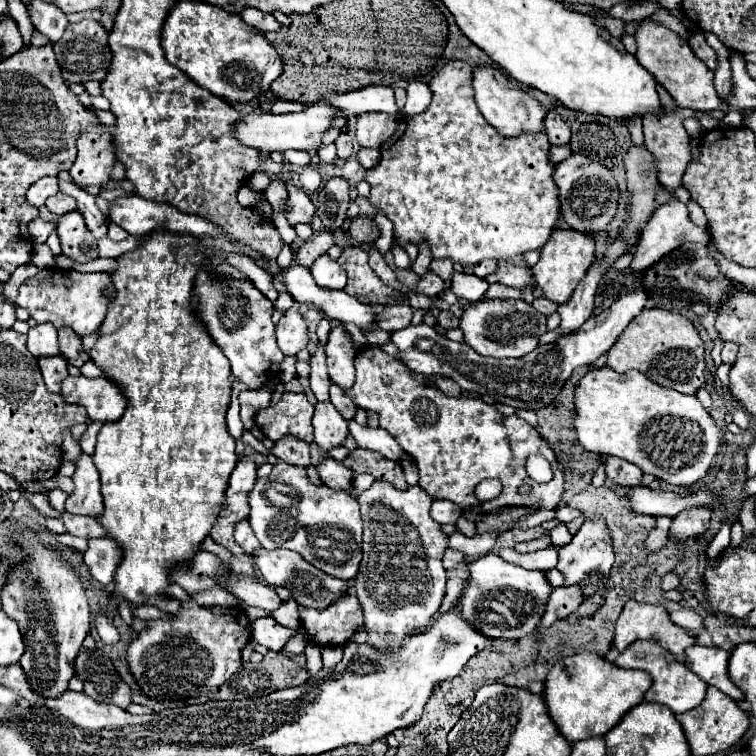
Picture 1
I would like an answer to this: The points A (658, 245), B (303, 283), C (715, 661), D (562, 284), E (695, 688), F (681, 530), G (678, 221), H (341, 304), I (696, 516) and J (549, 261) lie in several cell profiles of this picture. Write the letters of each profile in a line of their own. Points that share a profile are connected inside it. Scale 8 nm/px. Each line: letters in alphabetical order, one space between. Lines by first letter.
A G
B H
C
D J
E
F I

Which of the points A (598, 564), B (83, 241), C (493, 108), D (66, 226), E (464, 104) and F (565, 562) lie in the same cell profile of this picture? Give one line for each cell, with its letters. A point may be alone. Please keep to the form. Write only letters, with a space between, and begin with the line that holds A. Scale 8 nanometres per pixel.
A F
B D
C
E

